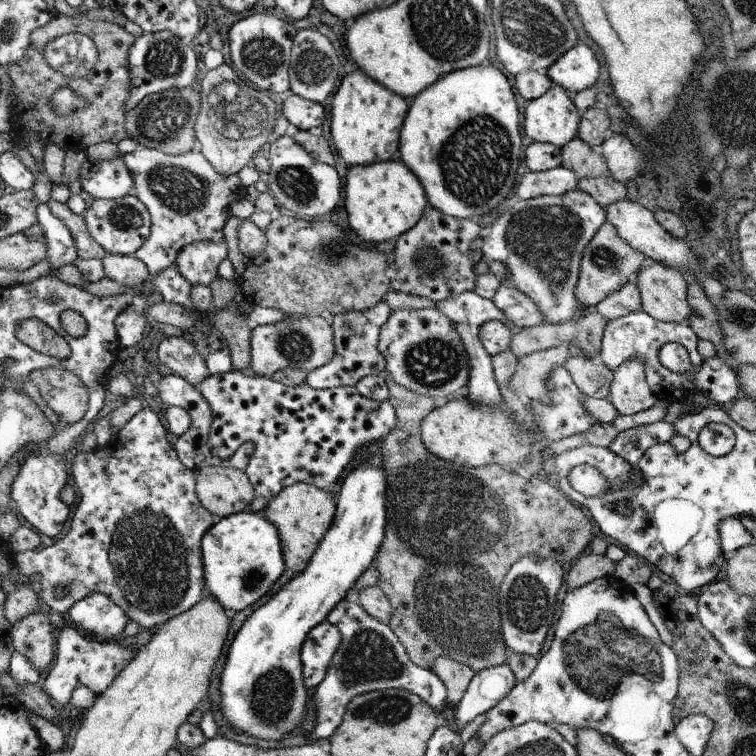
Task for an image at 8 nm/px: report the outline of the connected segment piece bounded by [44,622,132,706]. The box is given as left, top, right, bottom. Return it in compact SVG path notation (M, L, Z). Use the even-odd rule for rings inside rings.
M71 622L57 631L60 636L56 640L55 663L44 682L45 693L56 706L72 706L74 692L80 686L87 686L96 696L106 692L132 660L132 648L122 648L120 644L112 644L112 640L90 640L86 634L82 636L74 630Z

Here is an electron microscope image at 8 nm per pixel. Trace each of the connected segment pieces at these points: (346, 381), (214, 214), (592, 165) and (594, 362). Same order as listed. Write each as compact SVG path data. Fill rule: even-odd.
M384 298L374 308L368 310L349 310L343 314L334 314L331 323L336 348L334 356L324 366L309 371L305 382L316 389L355 387L361 378L383 374L386 368L386 358L378 350L379 330L388 320L391 312Z
M139 144L134 152L123 155L122 159L134 180L133 194L147 205L151 213L151 236L135 252L135 255L143 260L144 264L147 264L148 272L152 276L174 266L179 252L188 244L196 241L218 244L218 242L225 241L222 230L232 216L230 204L241 201L246 196L247 187L242 184L238 174L230 174L230 176L218 174L201 152L190 151L182 155L169 155L156 148L142 146L142 144Z
M578 136L574 137L561 148L561 164L566 170L572 170L579 179L610 177L606 162L601 152L592 150Z
M570 356L563 367L586 397L609 398L613 371L600 358Z

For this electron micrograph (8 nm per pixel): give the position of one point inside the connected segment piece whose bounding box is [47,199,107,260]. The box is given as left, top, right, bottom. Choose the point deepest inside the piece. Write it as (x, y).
(87, 248)

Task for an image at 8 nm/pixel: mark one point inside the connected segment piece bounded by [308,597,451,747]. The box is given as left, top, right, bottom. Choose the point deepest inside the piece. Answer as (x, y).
(371, 657)

